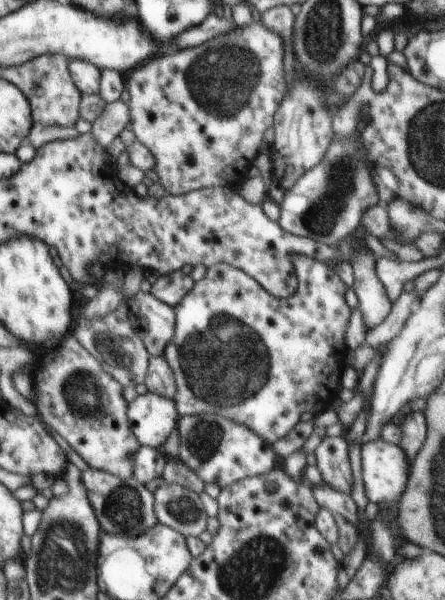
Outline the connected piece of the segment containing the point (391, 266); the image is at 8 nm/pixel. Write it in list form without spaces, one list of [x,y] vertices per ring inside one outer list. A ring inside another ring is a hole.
[[[383,257],[376,260],[375,272],[393,303],[404,293],[404,283],[417,279],[423,266],[421,262],[400,262]]]

